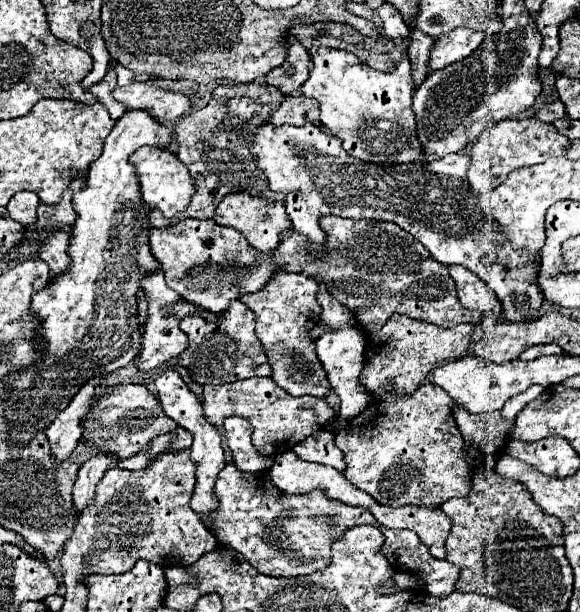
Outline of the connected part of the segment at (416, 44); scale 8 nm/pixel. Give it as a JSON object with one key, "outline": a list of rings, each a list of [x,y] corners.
{"outline":[[[412,29],[412,43],[408,49],[410,65],[412,65],[412,81],[414,87],[420,87],[428,75],[428,61],[430,61],[430,45],[434,43],[432,37],[424,35],[418,29]]]}

